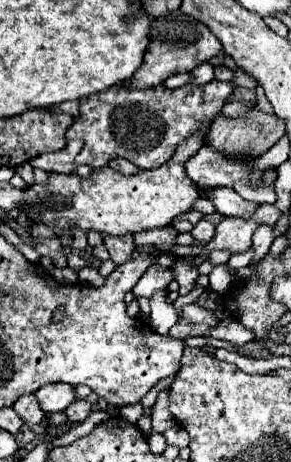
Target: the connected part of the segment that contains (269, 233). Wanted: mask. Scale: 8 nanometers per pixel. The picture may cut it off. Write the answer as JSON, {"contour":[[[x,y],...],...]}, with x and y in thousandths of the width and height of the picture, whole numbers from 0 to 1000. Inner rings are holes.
{"contour":[[[890,489],[883,502],[876,502],[876,511],[869,511],[869,524],[876,524],[876,528],[863,532],[869,558],[863,558],[856,576],[876,576],[876,571],[924,545],[924,537],[931,537],[931,528],[938,528],[938,494],[931,494],[931,489]]]}

